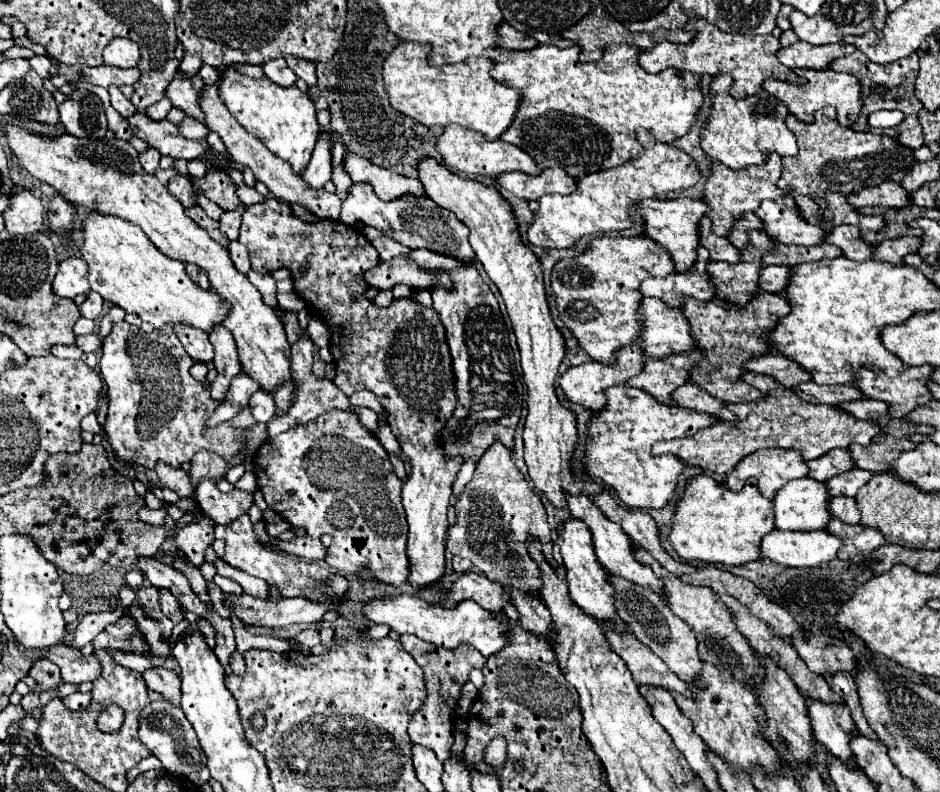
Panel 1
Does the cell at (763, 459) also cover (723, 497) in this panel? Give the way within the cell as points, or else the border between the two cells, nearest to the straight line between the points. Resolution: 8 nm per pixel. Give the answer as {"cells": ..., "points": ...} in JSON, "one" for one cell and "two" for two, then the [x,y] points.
{"cells":"two","points":[[725,483],[730,490],[738,491],[744,487],[744,484],[751,477],[754,477],[757,478],[758,488],[762,496],[774,499]]}

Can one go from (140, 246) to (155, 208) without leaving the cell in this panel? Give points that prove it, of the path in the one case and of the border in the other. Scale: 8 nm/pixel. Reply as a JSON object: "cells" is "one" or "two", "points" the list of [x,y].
{"cells":"two","points":[[97,209],[101,213],[117,216],[140,227],[144,234],[152,241],[152,244],[164,256],[167,256],[170,260],[179,260],[185,265]]}

